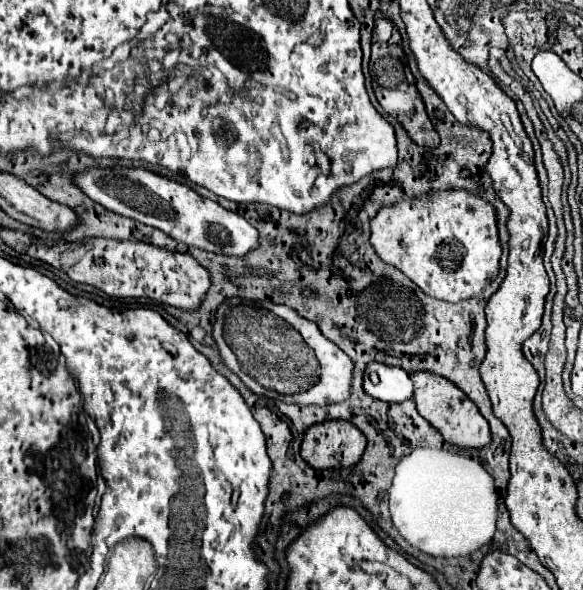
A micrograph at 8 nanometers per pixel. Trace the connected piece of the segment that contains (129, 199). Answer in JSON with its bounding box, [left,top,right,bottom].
[78,169,260,257]

